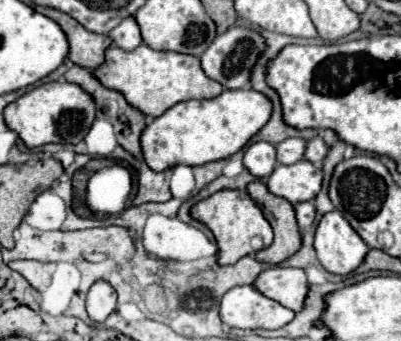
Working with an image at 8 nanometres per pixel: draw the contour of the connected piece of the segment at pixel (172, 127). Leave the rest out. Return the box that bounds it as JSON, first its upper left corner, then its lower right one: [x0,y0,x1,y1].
[141,87,271,171]

